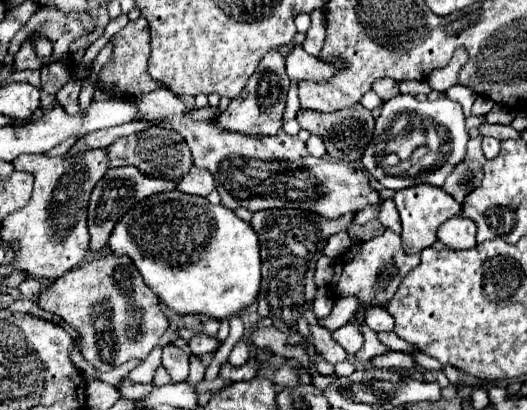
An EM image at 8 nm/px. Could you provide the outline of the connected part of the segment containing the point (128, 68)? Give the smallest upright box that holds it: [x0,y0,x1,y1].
[100,18,160,96]

